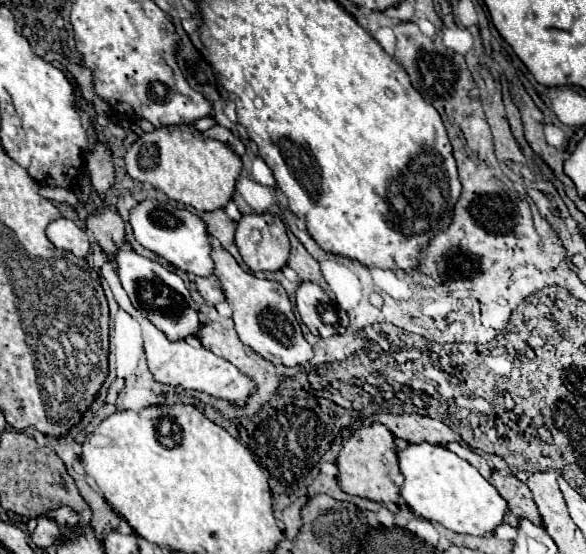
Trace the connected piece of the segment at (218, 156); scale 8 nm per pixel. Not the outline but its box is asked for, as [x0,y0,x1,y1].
[125,126,241,212]

